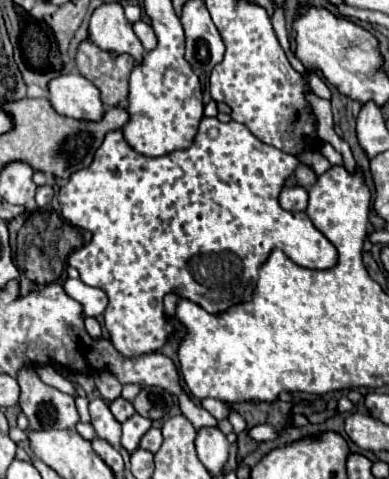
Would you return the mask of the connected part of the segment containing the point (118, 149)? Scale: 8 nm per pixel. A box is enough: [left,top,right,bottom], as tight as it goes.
[58,117,336,357]

